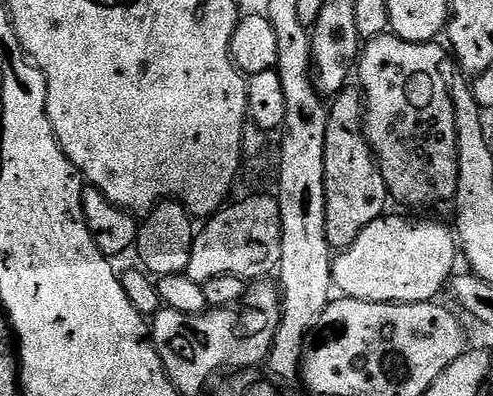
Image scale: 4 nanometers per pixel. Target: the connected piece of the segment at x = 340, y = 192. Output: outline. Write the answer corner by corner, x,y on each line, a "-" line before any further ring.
347,86
328,104
328,134
324,138
324,194
326,195
326,240
331,249
352,246
360,230
387,211
388,189
374,151
366,141
364,97
357,87

